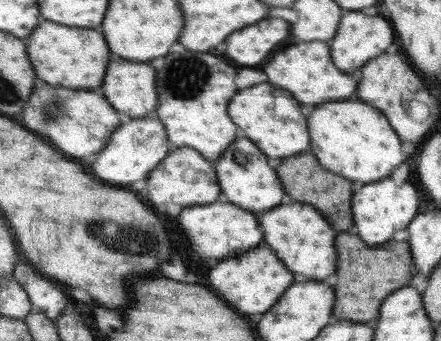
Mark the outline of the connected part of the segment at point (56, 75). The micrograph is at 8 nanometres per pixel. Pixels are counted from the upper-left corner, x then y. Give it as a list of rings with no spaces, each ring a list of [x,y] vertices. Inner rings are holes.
[[[43,21],[38,25],[27,45],[31,45],[31,61],[35,61],[35,69],[39,69],[39,79],[49,85],[63,85],[69,89],[99,89],[103,85],[103,77],[109,65],[109,47],[101,33],[93,29],[75,29],[65,25],[55,25],[51,21]]]

